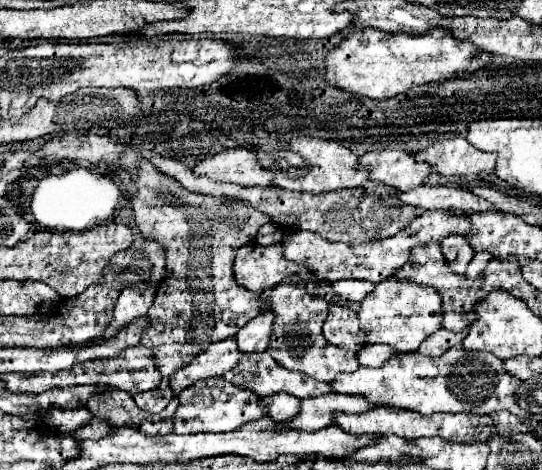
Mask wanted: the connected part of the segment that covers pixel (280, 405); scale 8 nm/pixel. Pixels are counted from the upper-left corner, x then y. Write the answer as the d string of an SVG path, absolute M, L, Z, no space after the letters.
M272 394L272 396L264 398L264 404L270 406L268 416L278 422L286 422L300 412L300 400L296 396L288 396L288 394Z

